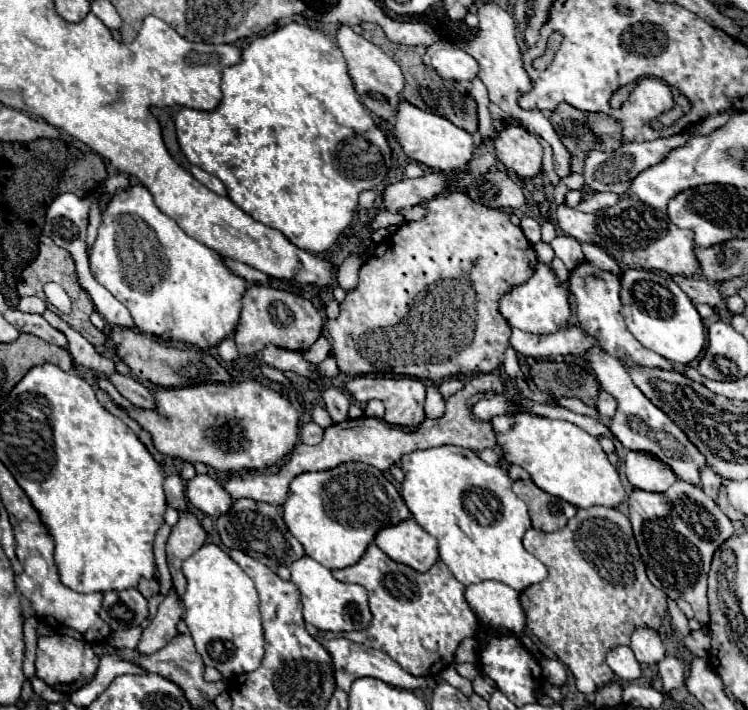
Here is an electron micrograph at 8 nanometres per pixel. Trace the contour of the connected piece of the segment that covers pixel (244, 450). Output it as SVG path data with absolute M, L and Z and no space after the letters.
M98 379L98 385L152 435L154 445L164 455L204 463L216 471L266 469L284 459L298 439L298 411L292 401L256 379L154 389L158 399L156 411L132 407L108 379Z

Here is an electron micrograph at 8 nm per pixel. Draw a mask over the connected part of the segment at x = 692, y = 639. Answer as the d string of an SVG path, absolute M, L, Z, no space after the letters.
M706 630L693 631L684 639L685 650L695 656L707 658L710 642L711 638Z

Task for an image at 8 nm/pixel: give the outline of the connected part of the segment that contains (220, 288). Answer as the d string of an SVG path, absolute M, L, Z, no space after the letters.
M144 185L118 191L108 203L90 253L90 271L100 285L128 307L138 331L142 333L192 343L200 349L212 349L232 335L238 325L246 279L234 275L214 249L186 235L174 219L164 215Z

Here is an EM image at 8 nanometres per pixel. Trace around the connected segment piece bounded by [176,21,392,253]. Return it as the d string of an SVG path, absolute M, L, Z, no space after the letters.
M292 21L268 35L250 39L242 49L240 63L222 71L220 105L214 111L180 109L176 135L188 161L214 173L244 213L278 229L290 243L310 253L334 245L352 221L360 191L380 185L392 159L384 133L358 101L342 51L322 29L310 27L306 21Z

